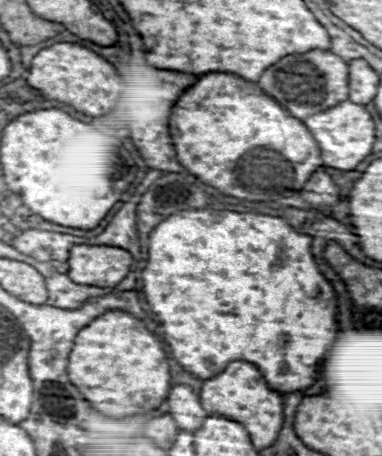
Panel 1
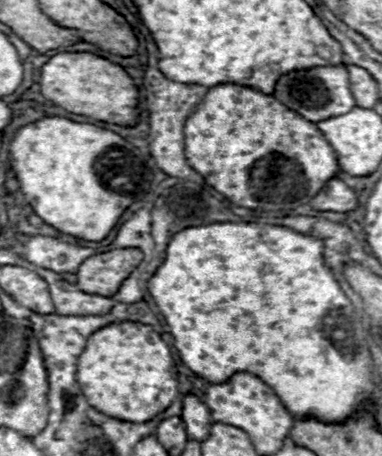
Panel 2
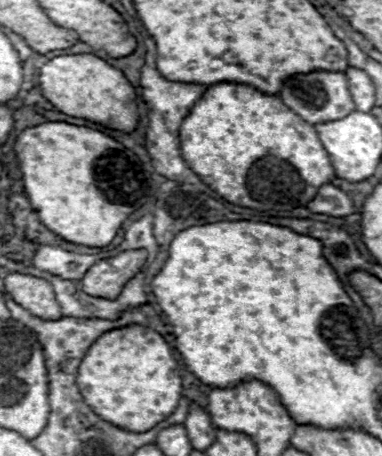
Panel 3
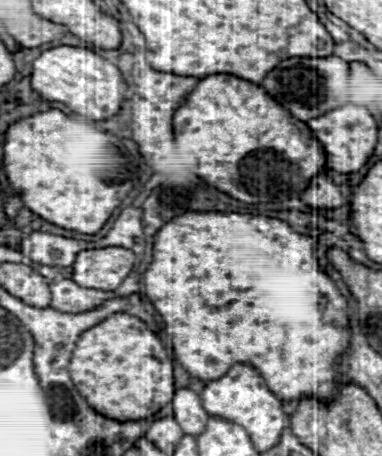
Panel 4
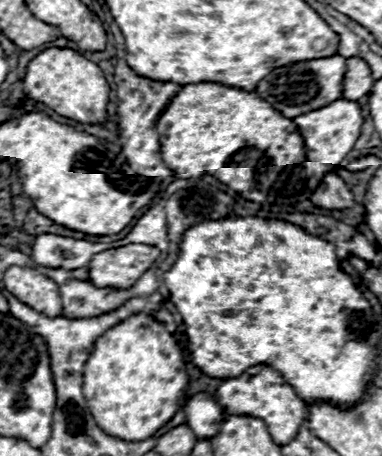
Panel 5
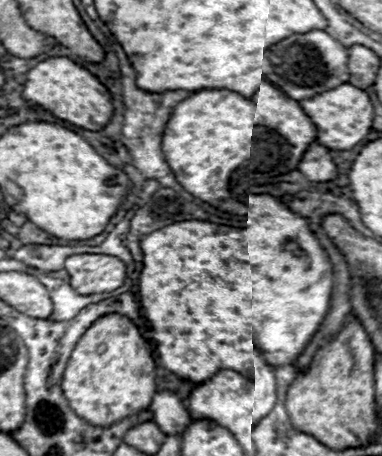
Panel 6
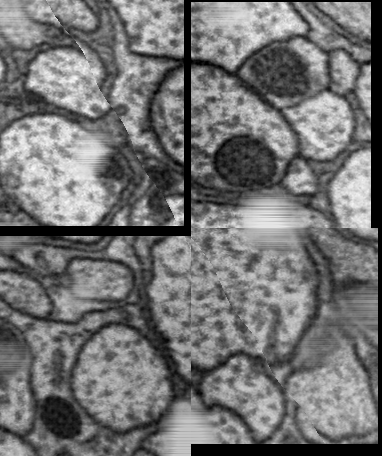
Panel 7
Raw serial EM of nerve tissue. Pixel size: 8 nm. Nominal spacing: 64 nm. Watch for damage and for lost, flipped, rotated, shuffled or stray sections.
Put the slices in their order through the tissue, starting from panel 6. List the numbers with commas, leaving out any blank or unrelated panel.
6, 7, 1, 4, 5, 2, 3

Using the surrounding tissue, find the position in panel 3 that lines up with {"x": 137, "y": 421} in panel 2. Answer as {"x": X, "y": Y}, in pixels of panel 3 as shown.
{"x": 134, "y": 426}

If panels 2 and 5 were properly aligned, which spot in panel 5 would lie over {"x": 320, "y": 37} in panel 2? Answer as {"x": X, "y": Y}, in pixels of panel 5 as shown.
{"x": 321, "y": 33}

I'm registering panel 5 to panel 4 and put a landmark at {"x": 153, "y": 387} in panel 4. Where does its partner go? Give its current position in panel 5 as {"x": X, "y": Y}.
{"x": 161, "y": 396}

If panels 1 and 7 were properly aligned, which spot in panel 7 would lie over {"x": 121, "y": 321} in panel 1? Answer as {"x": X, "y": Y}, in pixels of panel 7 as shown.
{"x": 127, "y": 338}

